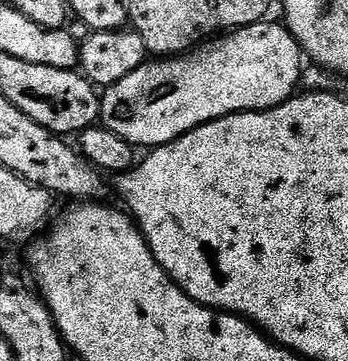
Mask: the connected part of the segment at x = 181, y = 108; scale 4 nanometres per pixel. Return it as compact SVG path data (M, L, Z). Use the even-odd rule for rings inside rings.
M271 22L254 23L237 31L220 34L184 54L148 61L129 73L129 77L121 77L117 85L102 92L99 104L102 126L115 131L117 137L125 137L125 141L136 148L147 149L160 143L172 143L186 131L226 115L239 115L243 111L268 111L270 107L281 105L296 94L299 70L305 64L305 59L298 41L286 26L282 22Z

